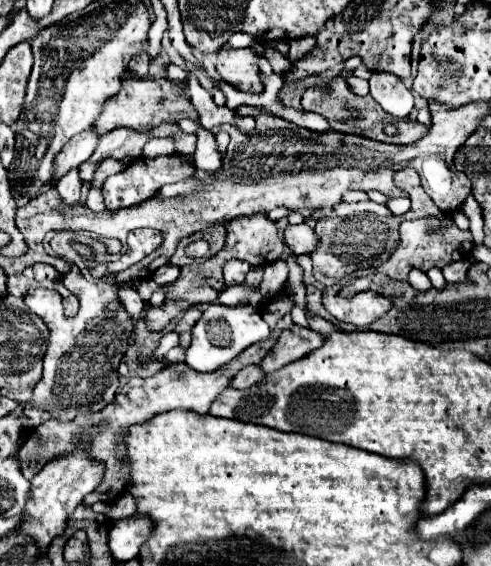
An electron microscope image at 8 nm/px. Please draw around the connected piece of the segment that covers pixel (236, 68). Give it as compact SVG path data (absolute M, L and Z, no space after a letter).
M252 47L224 49L218 55L216 69L226 83L236 85L238 89L244 89L244 91L262 93L262 79L260 79L258 61L260 61L260 55Z

